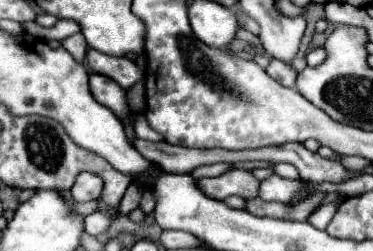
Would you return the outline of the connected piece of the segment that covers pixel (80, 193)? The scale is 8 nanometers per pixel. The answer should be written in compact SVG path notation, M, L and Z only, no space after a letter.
M80 173L76 177L76 183L72 187L72 197L74 201L78 203L84 203L84 201L92 201L92 199L100 199L100 193L102 193L102 179L96 177L94 173Z

